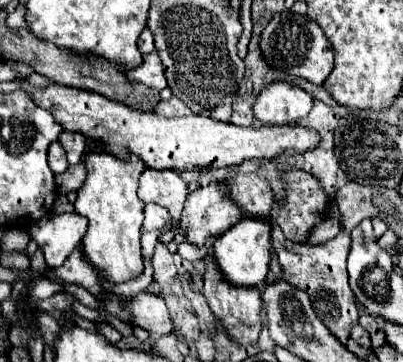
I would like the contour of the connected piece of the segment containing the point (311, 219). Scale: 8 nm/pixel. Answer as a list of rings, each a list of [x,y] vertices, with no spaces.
[[[292,167],[282,173],[287,183],[287,203],[273,209],[273,221],[293,243],[303,243],[309,229],[327,217],[327,195],[317,179],[309,173]]]

